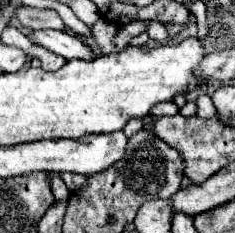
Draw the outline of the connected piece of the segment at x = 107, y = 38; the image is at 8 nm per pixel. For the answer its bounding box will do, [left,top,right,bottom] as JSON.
[91,20,119,54]

